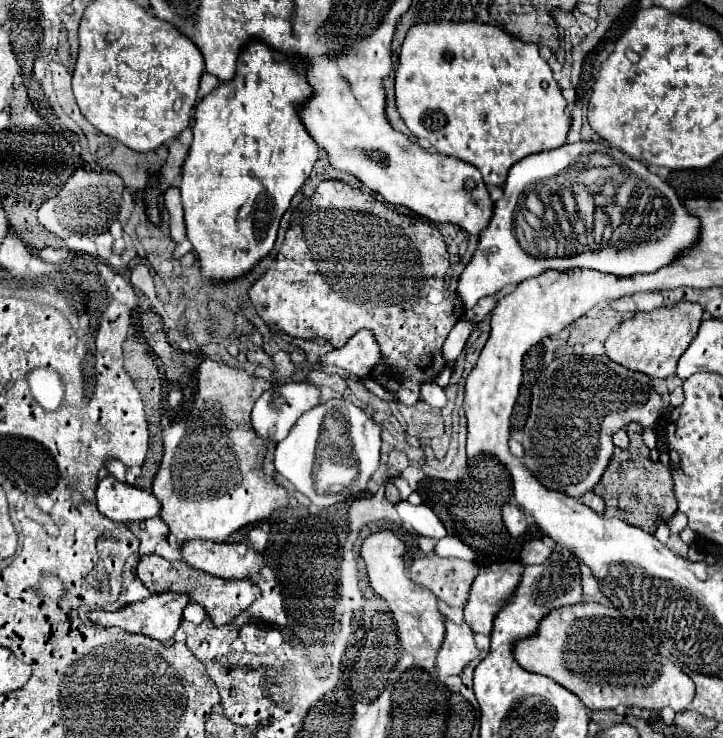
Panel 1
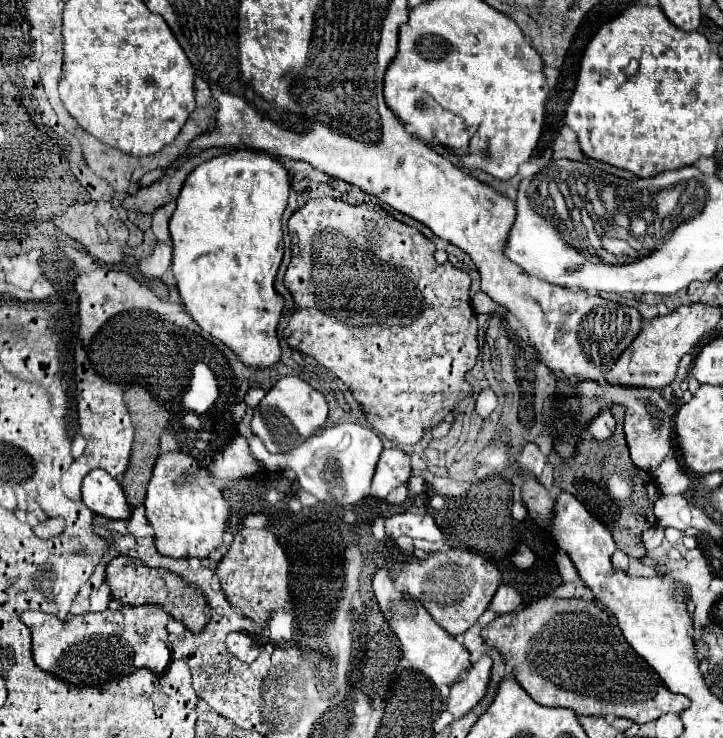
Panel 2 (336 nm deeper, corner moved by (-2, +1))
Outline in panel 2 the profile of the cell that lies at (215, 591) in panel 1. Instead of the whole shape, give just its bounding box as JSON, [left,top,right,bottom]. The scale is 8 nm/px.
[105,556,209,634]

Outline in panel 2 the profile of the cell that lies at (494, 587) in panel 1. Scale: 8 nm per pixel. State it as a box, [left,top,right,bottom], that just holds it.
[489,586,521,614]

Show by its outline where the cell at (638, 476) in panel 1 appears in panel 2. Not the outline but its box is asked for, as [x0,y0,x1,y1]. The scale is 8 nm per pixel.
[549,404,659,558]

